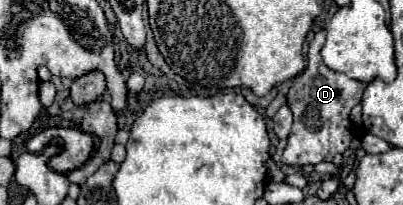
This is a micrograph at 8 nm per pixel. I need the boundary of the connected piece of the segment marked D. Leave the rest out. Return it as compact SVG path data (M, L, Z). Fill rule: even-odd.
M319 30L313 42L309 44L305 78L295 78L297 84L293 86L287 98L287 104L295 116L295 122L289 134L289 142L283 150L283 162L291 166L305 166L305 164L315 166L323 160L333 160L333 156L343 154L351 146L351 140L353 140L349 112L355 104L361 102L365 86L363 82L341 78L337 72L329 70L323 64L321 54L319 54L323 44L325 44L325 30ZM309 122L313 122L313 126L307 126Z

